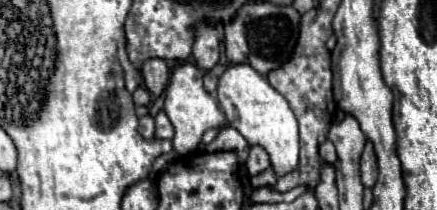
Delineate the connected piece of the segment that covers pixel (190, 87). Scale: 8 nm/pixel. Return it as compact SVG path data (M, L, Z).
M182 63L180 67L174 69L170 83L166 87L166 103L164 103L164 113L172 121L176 133L172 137L172 147L178 155L188 155L202 145L202 135L204 131L212 127L222 127L224 125L224 113L220 111L218 103L206 93L202 87L202 77L204 71L192 63Z

